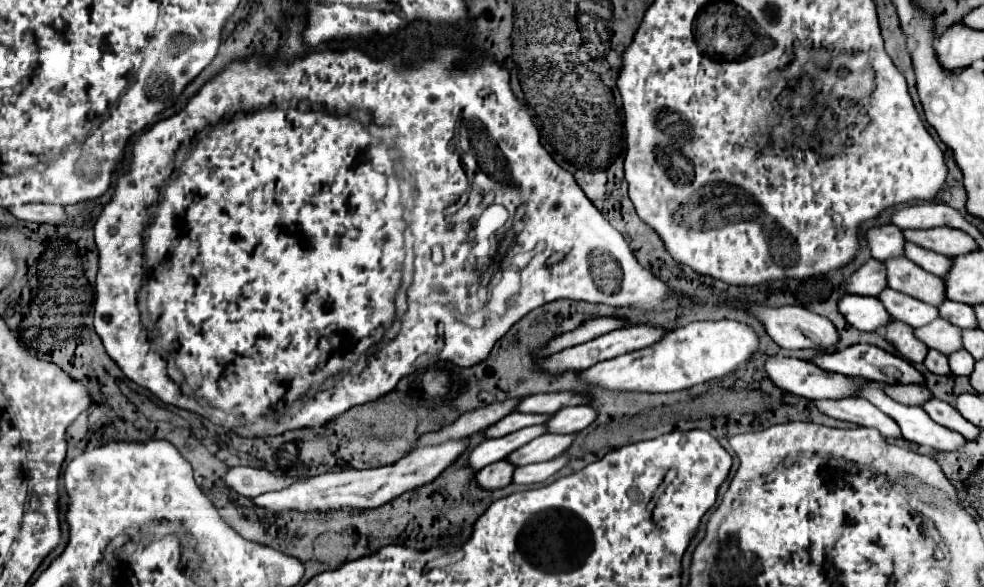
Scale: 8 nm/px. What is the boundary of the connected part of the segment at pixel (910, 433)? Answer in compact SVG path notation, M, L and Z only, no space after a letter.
M871 383L861 397L895 419L907 441L915 441L917 445L931 447L935 451L961 451L967 443L959 433L937 425L921 407L909 407L893 401L877 383Z

